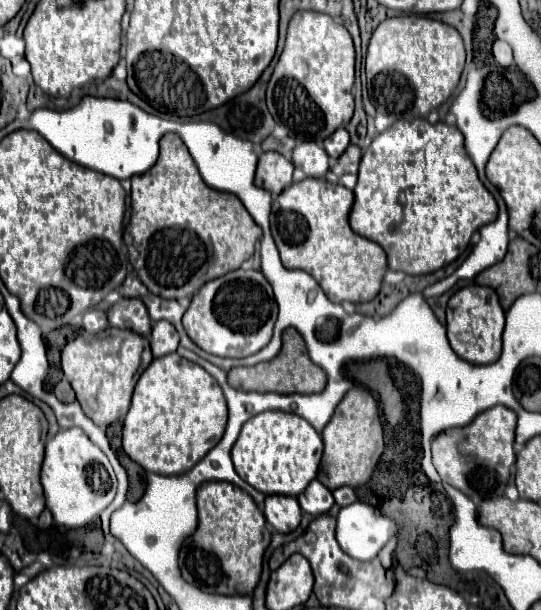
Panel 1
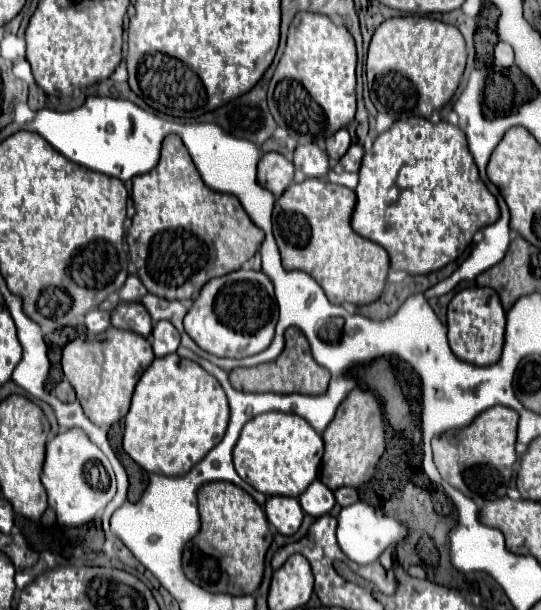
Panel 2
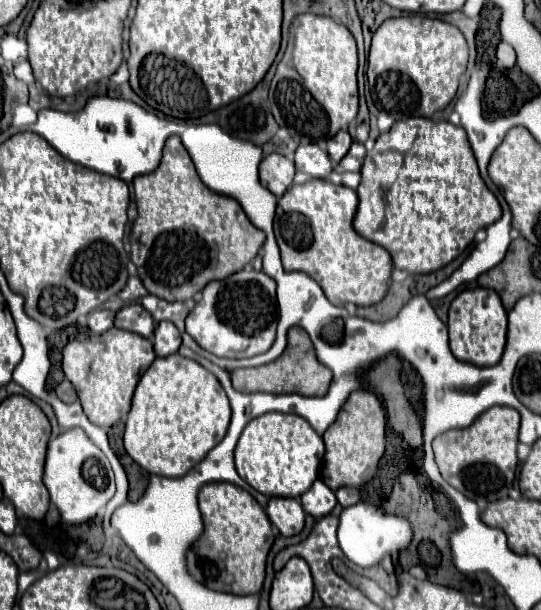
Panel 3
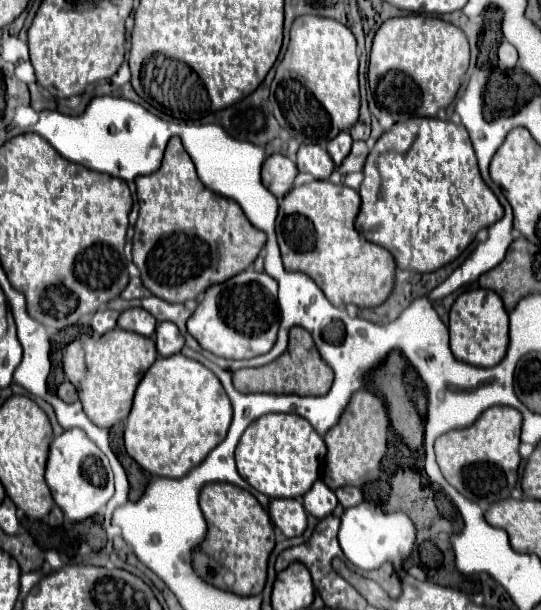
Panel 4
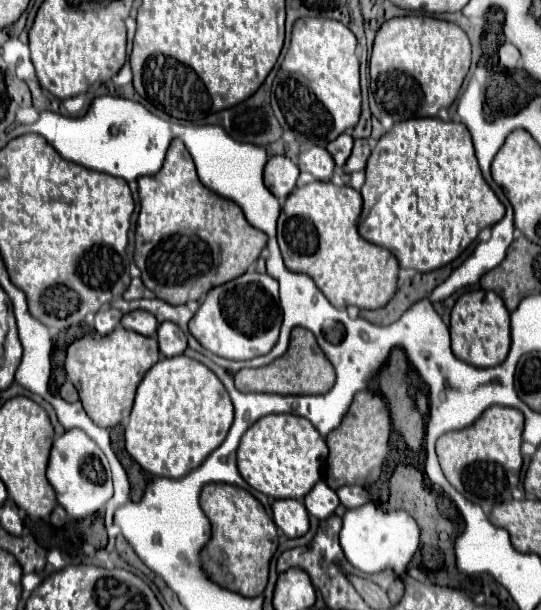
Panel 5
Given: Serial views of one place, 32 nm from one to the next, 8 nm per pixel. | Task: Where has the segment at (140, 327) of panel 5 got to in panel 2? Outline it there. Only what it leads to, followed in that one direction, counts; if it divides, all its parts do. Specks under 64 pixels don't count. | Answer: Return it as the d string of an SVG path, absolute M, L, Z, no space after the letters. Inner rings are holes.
M120 302L112 310L110 322L114 328L132 330L132 332L146 336L146 338L152 332L152 318L148 316L148 310L140 302Z

